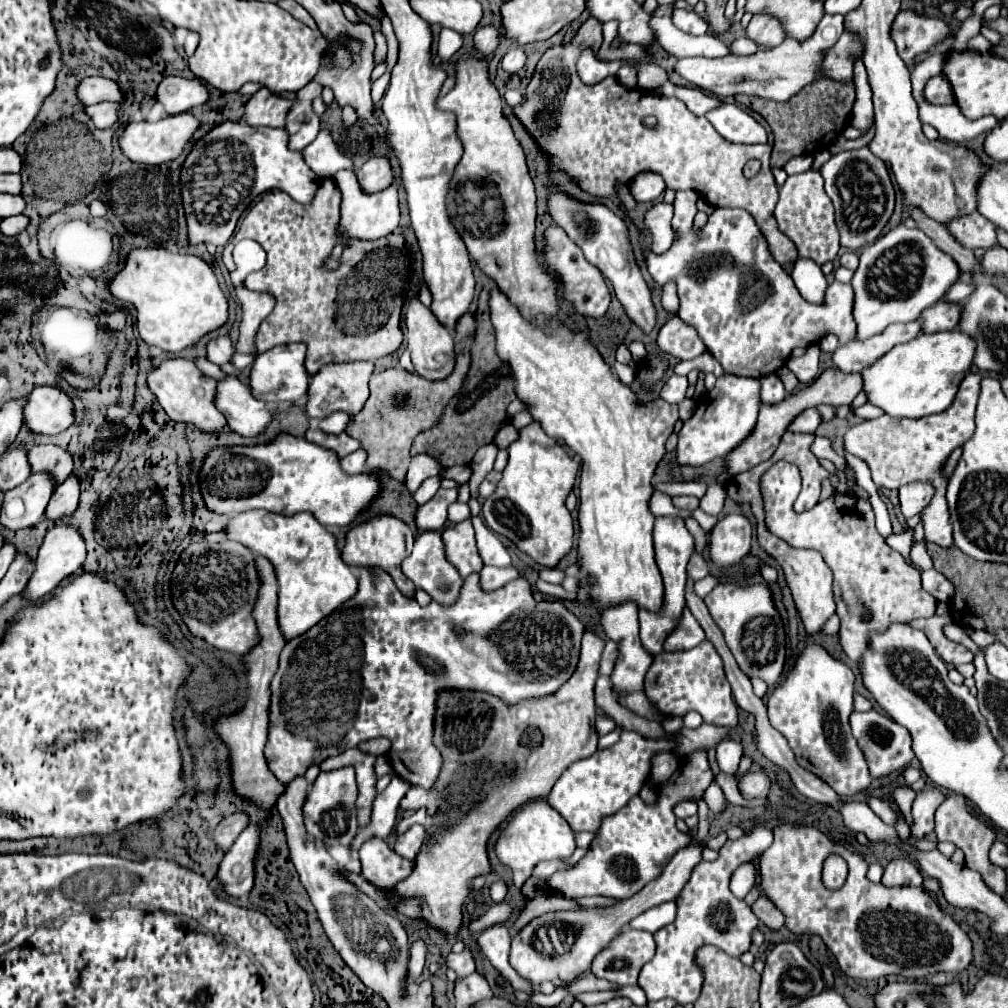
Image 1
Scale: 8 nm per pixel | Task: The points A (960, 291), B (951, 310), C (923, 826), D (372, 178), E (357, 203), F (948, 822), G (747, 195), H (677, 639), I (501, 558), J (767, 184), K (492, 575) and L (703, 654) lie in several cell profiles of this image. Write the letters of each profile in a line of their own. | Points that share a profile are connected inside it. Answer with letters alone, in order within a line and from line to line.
A
B
C
D
E
F
G J
H
I
K
L

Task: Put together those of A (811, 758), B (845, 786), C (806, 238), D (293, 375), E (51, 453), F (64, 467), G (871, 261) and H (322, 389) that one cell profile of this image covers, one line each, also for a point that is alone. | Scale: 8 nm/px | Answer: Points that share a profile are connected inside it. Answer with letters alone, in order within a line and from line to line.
A B
C
D
E F
G
H

